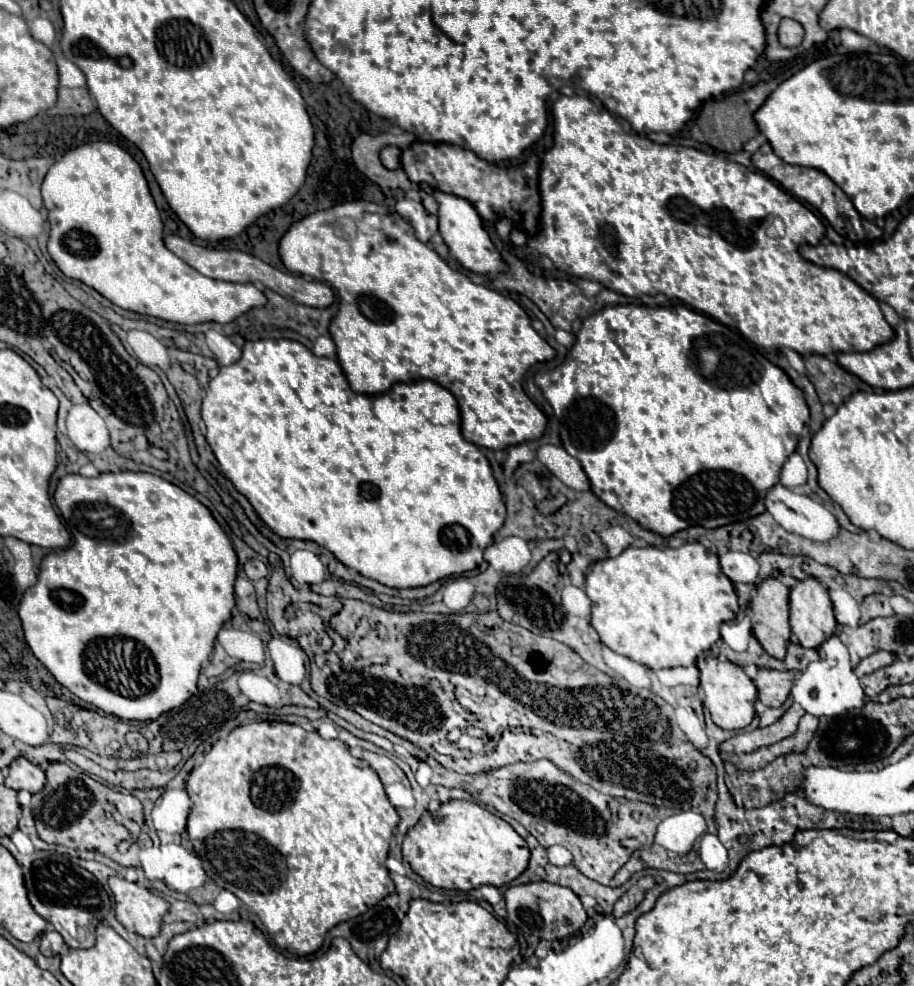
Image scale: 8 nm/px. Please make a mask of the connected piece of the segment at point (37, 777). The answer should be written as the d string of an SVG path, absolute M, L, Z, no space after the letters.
M17 757L7 769L5 785L15 791L27 789L29 793L37 793L45 787L45 773L41 771L41 767L33 765L25 757Z

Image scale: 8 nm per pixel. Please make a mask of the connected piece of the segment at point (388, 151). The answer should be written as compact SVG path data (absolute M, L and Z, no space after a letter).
M387 145L381 149L381 163L387 167L387 169L399 169L401 167L401 161L399 161L399 147L393 147L393 145Z

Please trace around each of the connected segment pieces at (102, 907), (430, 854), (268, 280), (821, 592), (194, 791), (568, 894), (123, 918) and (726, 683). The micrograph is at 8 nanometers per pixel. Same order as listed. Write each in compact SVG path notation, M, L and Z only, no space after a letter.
M1 837L3 845L11 851L13 857L23 867L25 887L33 909L53 925L57 933L61 933L63 941L73 949L87 949L95 945L95 927L103 921L111 903L103 889L103 885L91 875L87 869L71 863L67 857L59 853L49 853L43 857L25 857L17 851L17 847L9 841L9 837Z
M449 801L435 813L425 813L401 845L403 859L423 881L451 891L469 891L479 885L503 887L517 879L529 863L529 847L501 817L471 801Z
M167 235L165 237L165 245L167 249L171 249L179 259L183 259L185 263L189 263L193 269L197 269L199 273L203 273L205 277L211 277L211 279L221 279L221 281L233 281L233 283L261 283L263 287L269 287L273 289L275 293L283 295L285 299L291 299L295 303L301 303L301 305L307 305L307 307L317 307L317 309L323 309L323 307L329 307L333 303L333 289L327 285L327 283L321 283L321 281L307 281L305 277L301 275L295 275L295 273L283 273L267 263L263 263L261 259L249 255L249 253L243 253L243 251L219 251L219 249L209 249L209 247L201 247L201 245L195 245L187 239L181 239L177 235Z
M809 577L799 581L789 595L791 631L803 647L817 649L837 633L837 619L827 587Z
M279 721L241 725L235 731L231 731L227 739L217 741L213 749L205 755L205 761L191 771L187 779L187 793L193 801L193 809L187 821L187 833L195 853L203 861L205 873L211 877L211 881L217 887L231 891L235 897L239 897L245 903L245 907L251 913L255 913L261 919L267 933L271 935L271 939L281 951L289 951L297 957L315 953L323 945L323 939L331 927L349 921L357 915L363 915L367 909L371 909L373 905L377 905L381 899L385 899L395 891L395 885L389 879L389 871L385 869L383 863L387 859L389 841L393 829L399 823L399 815L389 803L385 789L379 781L379 775L365 761L353 757L347 745L337 739L323 739L317 731L305 731L297 725L287 725Z
M547 881L509 887L505 893L505 903L507 903L509 921L513 921L523 933L531 933L547 941L557 941L557 939L575 935L587 921L587 913L579 897L569 887L561 887L561 885L547 883Z
M117 875L109 877L109 887L115 899L117 921L131 933L157 937L161 931L163 915L169 911L169 903L149 889L137 883L129 883Z
M705 657L699 669L701 669L701 685L699 685L701 701L709 709L713 723L717 723L721 729L745 729L755 717L753 703L757 699L757 687L745 675L743 667L719 657Z

